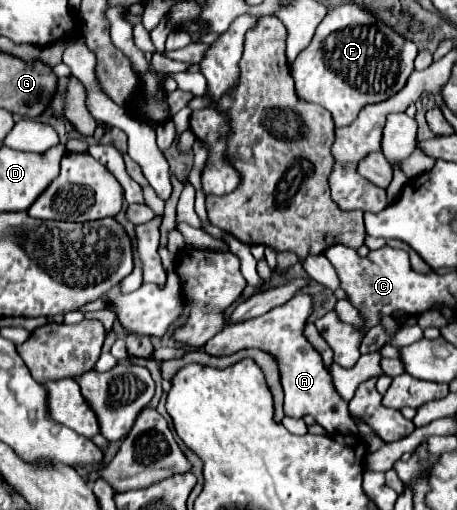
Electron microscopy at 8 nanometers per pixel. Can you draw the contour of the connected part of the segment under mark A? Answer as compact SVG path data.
M296 294L290 302L276 306L258 318L250 318L234 324L228 322L214 338L206 342L204 350L212 356L228 356L242 348L258 348L274 354L280 362L280 372L282 372L282 386L286 394L284 398L286 416L302 418L310 414L330 434L358 434L358 426L348 414L348 402L344 402L342 396L336 392L332 376L328 374L320 354L302 336L310 312L312 312L312 298L308 294Z

